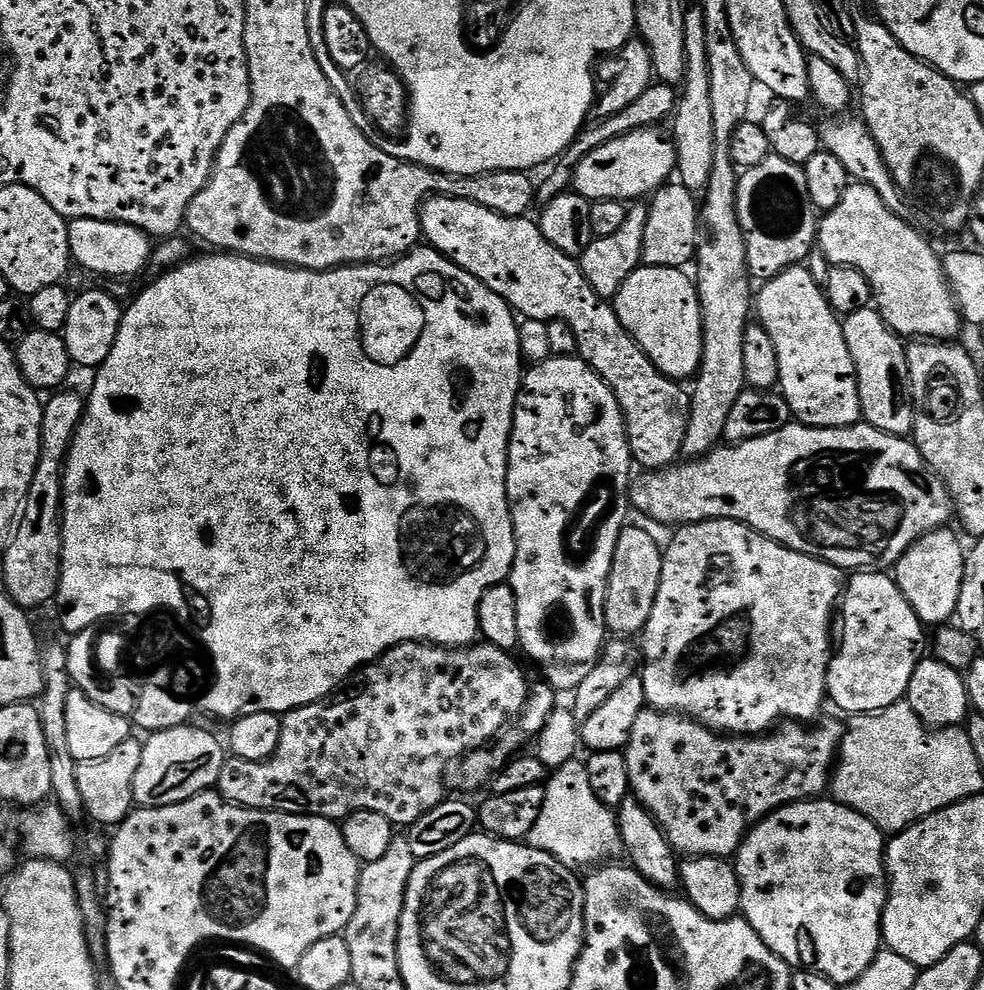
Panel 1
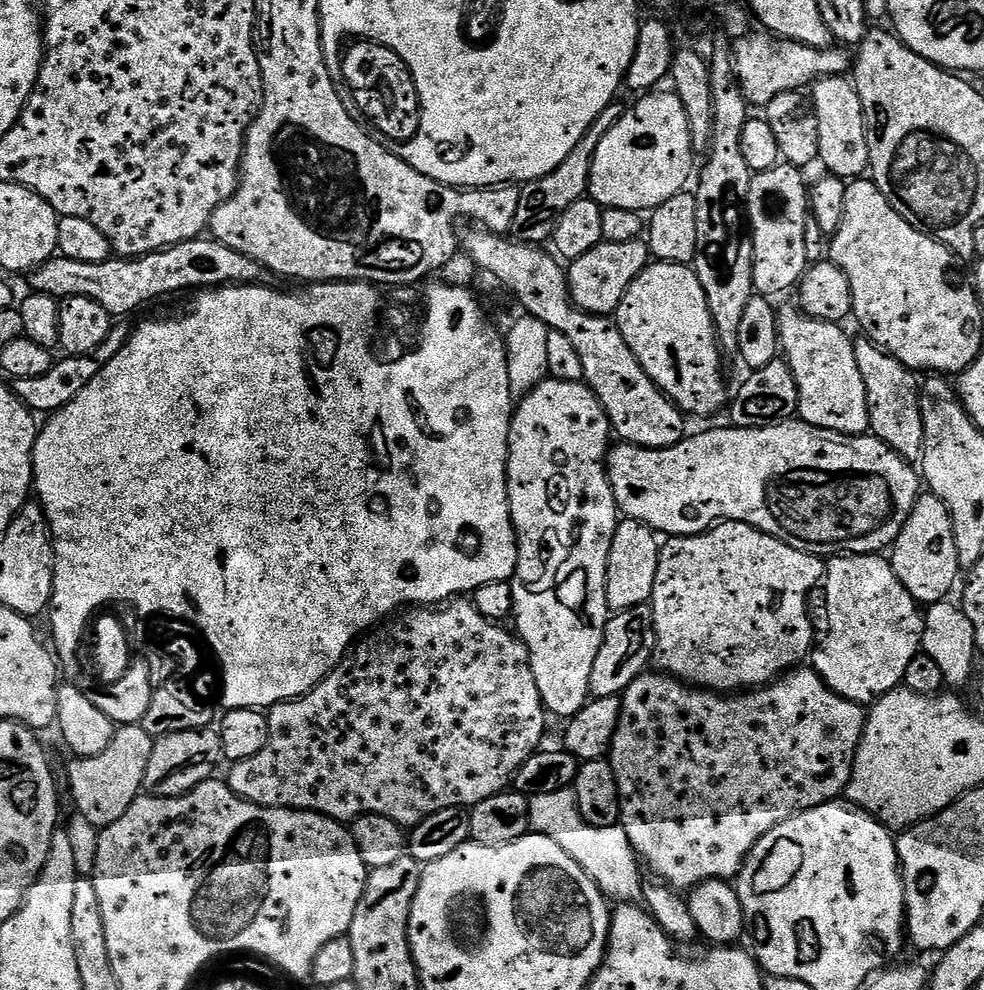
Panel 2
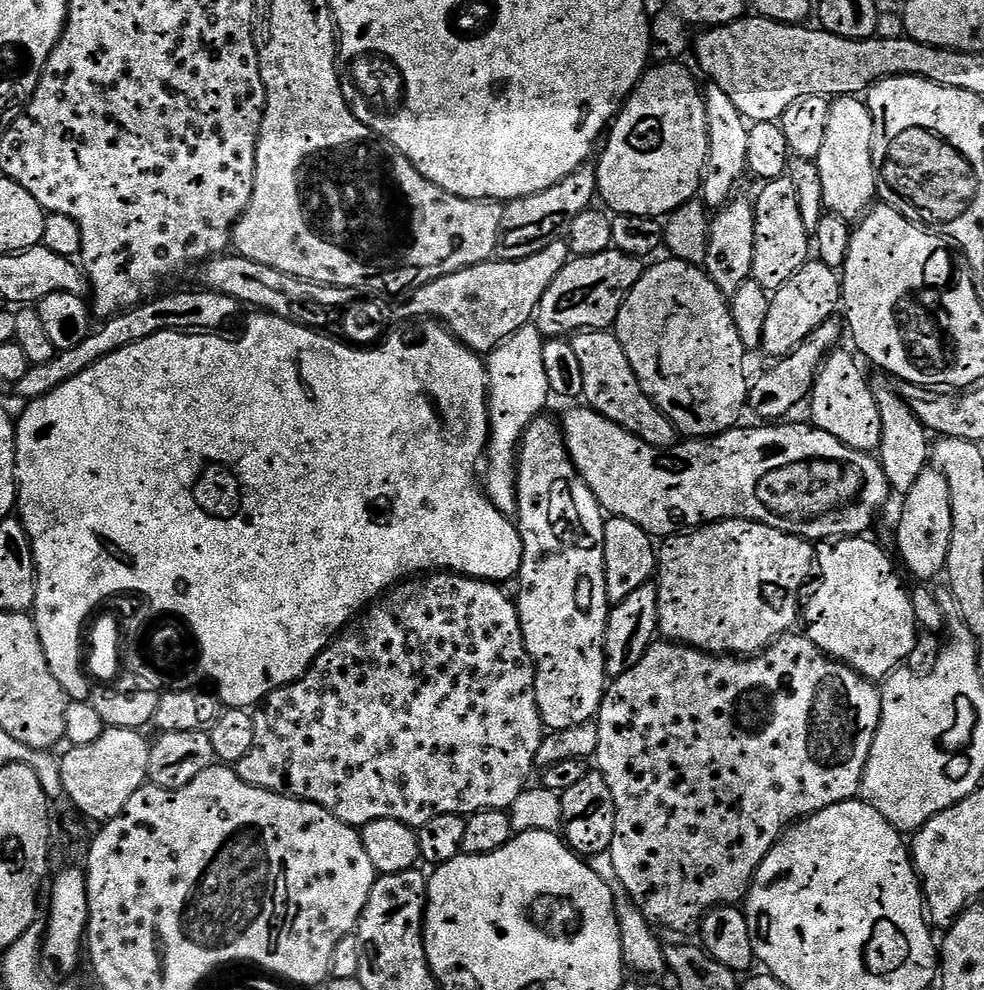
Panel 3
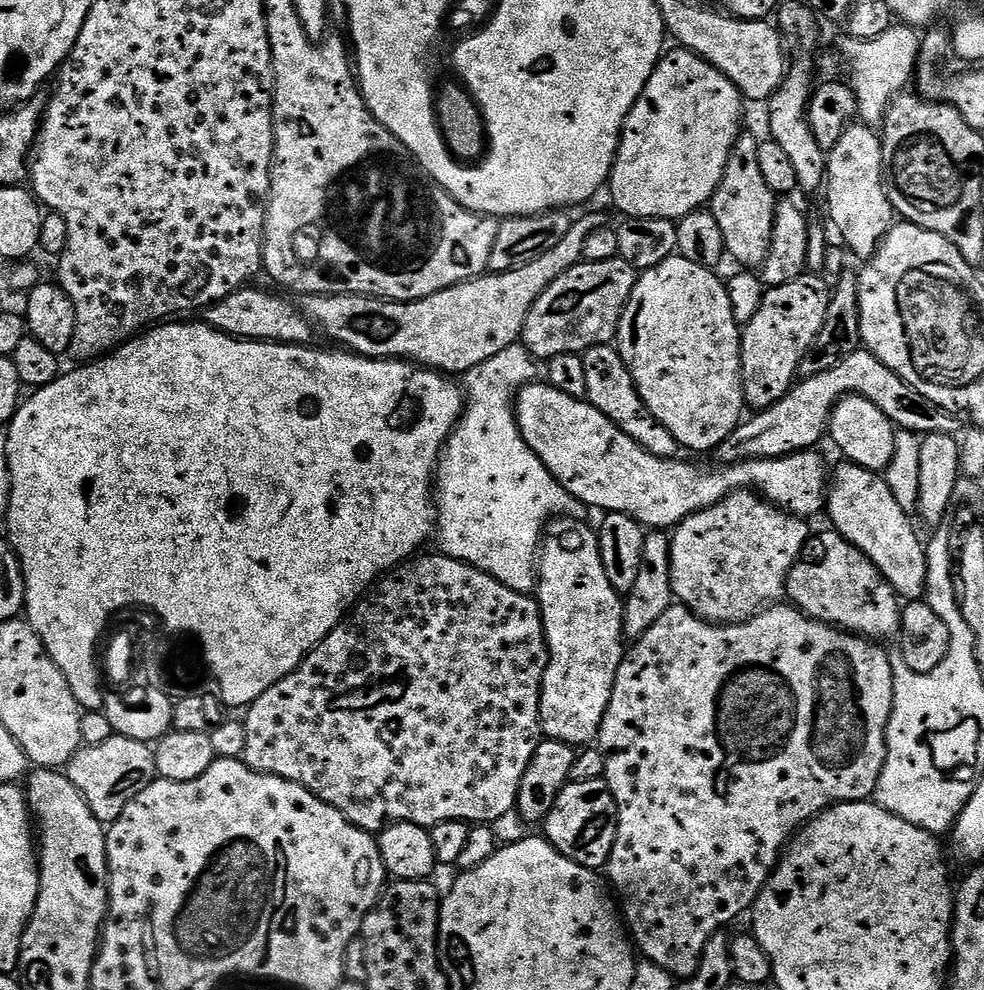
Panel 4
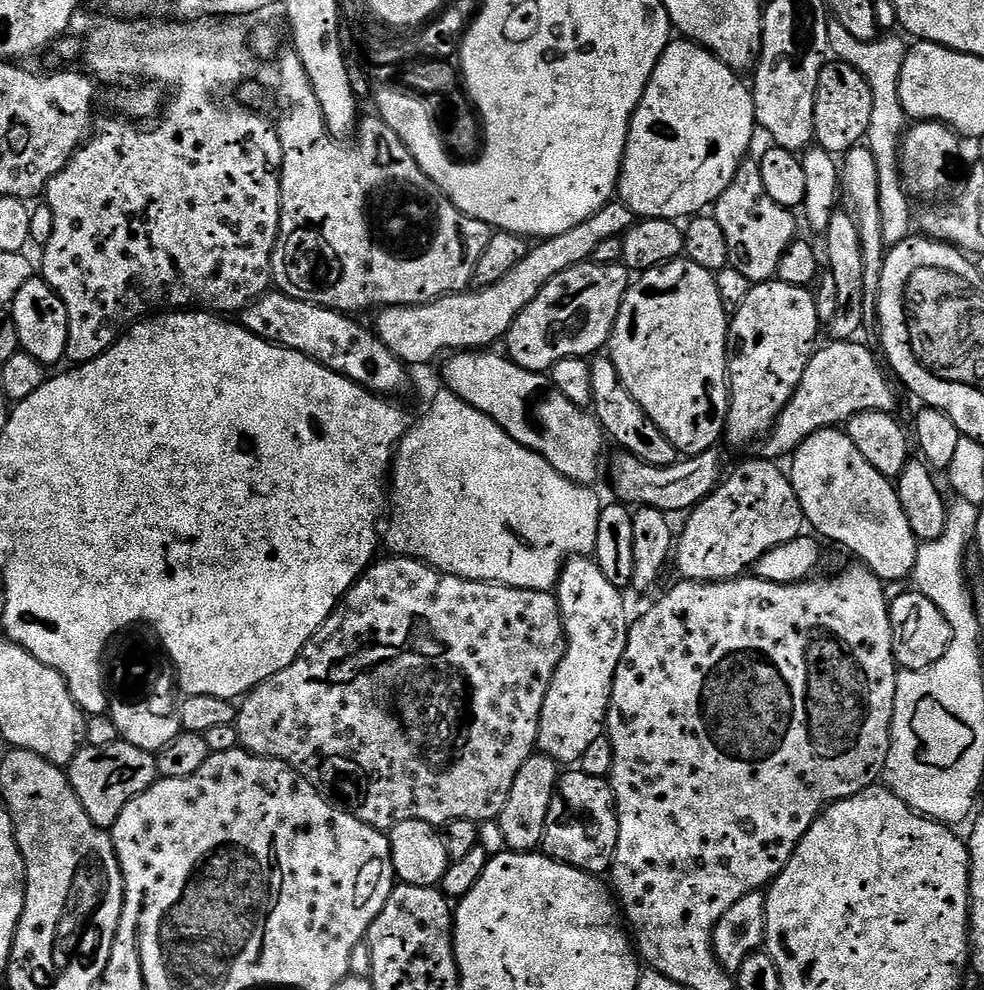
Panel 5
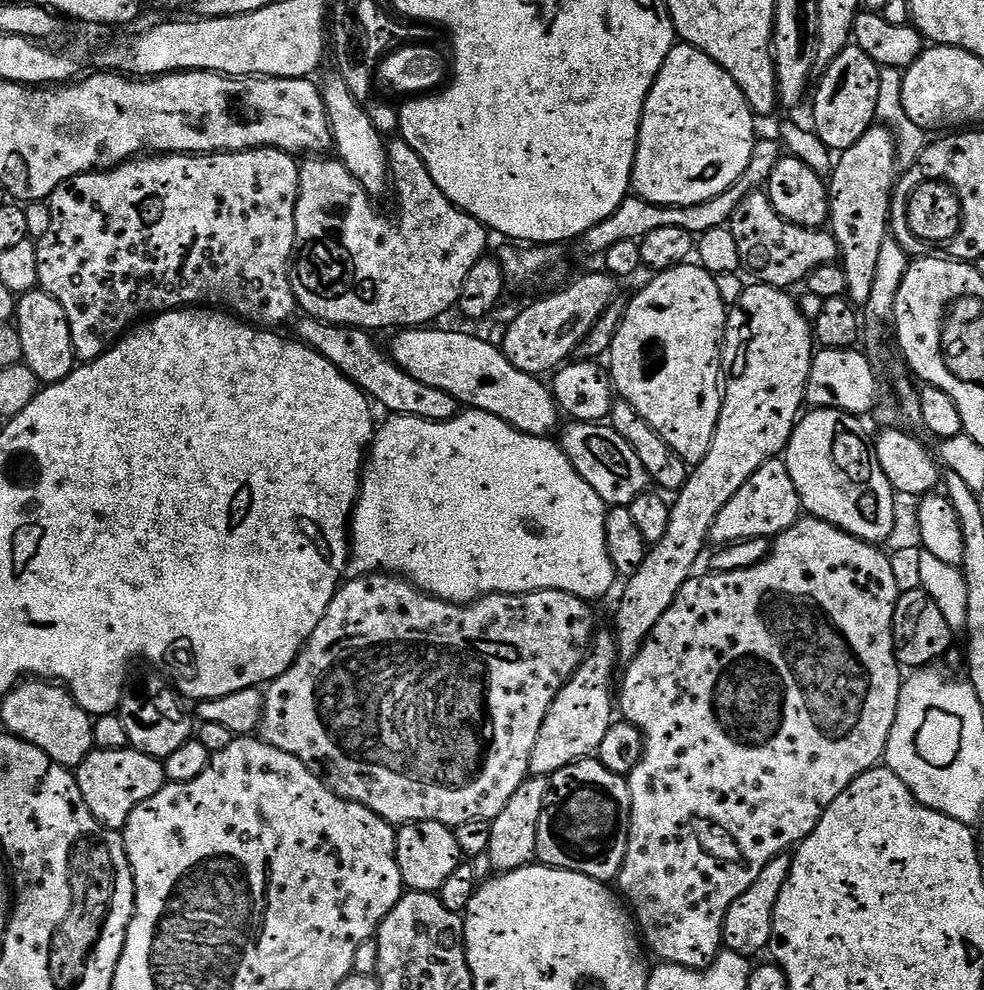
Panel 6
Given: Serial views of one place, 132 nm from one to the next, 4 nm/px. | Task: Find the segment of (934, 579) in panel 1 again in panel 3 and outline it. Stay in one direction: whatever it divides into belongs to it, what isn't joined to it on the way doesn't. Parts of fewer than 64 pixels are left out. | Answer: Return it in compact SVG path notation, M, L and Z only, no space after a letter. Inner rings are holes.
M927 467L918 474L914 486L902 497L900 521L896 524L896 548L904 559L904 564L917 576L917 581L932 582L936 575L941 575L946 566L946 558L950 554L950 534L954 530L954 518L950 506L950 486L946 486L946 478L934 467Z

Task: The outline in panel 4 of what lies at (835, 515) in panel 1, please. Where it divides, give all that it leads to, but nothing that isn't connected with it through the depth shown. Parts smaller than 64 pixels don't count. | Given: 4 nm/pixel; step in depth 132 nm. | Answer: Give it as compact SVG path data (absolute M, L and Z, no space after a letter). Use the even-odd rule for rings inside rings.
M525 383L514 397L516 425L522 438L538 454L546 470L563 486L568 493L589 509L601 508L601 513L617 512L635 520L648 530L672 530L681 524L687 516L714 506L731 492L751 490L764 497L769 504L793 516L813 518L825 511L826 493L830 487L830 472L824 469L824 460L819 451L791 452L788 456L779 456L773 460L741 460L739 464L726 464L716 468L699 468L696 464L687 464L683 458L663 460L638 446L634 438L622 434L606 414L588 403L587 399L575 400L570 394L562 394L552 384Z

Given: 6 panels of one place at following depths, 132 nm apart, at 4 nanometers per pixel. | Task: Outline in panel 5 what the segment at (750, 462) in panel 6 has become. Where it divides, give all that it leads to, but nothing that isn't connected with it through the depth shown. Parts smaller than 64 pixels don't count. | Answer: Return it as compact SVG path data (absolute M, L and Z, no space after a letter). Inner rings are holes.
M775 278L762 284L752 284L745 300L731 313L728 326L728 422L724 425L724 436L732 444L752 444L756 439L771 433L780 411L795 394L798 382L812 357L816 335L822 325L816 309L816 297L808 288L790 286Z

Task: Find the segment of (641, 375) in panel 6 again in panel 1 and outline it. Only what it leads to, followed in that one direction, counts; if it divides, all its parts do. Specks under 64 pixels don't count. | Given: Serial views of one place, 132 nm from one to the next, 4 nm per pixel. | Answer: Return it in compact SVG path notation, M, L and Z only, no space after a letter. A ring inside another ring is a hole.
M647 266L636 268L634 274L622 282L622 290L618 290L611 306L618 314L618 322L622 322L634 342L638 342L662 374L684 382L687 376L689 379L699 372L704 349L704 323L700 313L700 293L687 271Z

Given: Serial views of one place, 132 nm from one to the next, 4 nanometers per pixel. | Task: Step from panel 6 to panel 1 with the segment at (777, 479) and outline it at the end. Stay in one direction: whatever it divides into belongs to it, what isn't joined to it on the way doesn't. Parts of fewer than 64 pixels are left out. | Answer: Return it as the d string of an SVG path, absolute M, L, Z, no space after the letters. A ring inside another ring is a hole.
M703 520L700 524L685 524L677 527L672 536L672 541L666 544L663 549L664 561L662 562L662 578L658 586L658 594L654 598L654 610L646 622L642 633L642 675L644 677L644 698L651 707L656 708L659 712L675 712L682 716L687 716L689 720L698 720L705 728L721 734L731 734L733 736L758 736L773 726L781 722L812 722L821 715L820 707L826 704L828 687L826 678L828 677L828 667L834 655L834 632L832 636L832 607L839 605L842 600L842 593L846 587L846 576L841 569L835 568L834 565L828 564L825 560L819 560L817 556L807 556L801 552L790 550L784 544L772 540L769 536L763 536L761 532L755 532L749 524L741 524L738 520Z

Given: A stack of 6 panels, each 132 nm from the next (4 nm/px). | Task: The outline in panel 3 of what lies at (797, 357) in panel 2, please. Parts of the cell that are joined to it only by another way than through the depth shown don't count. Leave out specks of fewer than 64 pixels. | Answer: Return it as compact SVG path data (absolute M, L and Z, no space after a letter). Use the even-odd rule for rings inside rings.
M831 352L824 361L824 367L816 375L816 385L812 387L810 420L815 427L826 430L826 434L834 434L838 442L859 452L872 454L880 446L882 418L878 418L878 402L873 385L868 385L868 380L860 369L861 361L849 352Z

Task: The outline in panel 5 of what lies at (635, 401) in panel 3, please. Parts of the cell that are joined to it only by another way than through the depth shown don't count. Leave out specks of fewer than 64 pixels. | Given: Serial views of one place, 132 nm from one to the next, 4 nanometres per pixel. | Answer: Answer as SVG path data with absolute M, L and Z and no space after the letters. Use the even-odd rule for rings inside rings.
M597 355L591 361L590 382L592 386L590 408L609 441L617 440L623 451L655 468L665 468L676 463L678 459L676 447L670 442L670 438L666 438L666 434L662 434L662 430L658 430L658 426L646 414L646 410L642 410L642 406L634 402L630 390L626 390L618 374L618 366L614 366L614 362L607 355Z

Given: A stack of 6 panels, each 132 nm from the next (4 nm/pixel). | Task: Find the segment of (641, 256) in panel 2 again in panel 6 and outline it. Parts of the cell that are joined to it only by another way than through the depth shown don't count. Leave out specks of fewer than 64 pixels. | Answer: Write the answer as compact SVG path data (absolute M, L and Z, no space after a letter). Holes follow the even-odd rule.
M603 270L574 280L565 283L559 290L541 295L544 297L534 301L529 308L522 309L505 330L502 351L510 363L518 366L518 370L543 377L544 372L559 369L571 357L568 355L579 349L580 342L586 338L586 334L590 334L598 318L602 318L602 314L617 299L617 277Z

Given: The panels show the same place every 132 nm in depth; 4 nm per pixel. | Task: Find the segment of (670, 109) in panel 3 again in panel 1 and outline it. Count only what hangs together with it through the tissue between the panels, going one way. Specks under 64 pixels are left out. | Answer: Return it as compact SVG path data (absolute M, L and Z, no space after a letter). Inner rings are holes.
M639 128L636 132L624 132L606 141L598 150L586 154L582 162L576 168L572 177L572 188L579 196L587 200L622 200L625 202L636 202L641 198L651 197L656 189L669 183L670 177L676 172L676 145L672 143L667 135L664 136L656 128Z

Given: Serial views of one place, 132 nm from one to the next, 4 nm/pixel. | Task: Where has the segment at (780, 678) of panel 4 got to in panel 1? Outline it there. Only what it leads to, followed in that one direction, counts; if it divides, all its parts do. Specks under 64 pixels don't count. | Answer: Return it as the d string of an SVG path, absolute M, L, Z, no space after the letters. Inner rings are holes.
M645 707L635 719L634 730L630 730L628 744L622 750L630 776L631 795L660 824L677 857L735 857L748 829L765 820L770 813L799 800L815 800L829 791L830 769L840 751L845 725L836 720L823 720L811 726L784 722L758 736L733 736L711 731L700 721L689 720L675 712Z

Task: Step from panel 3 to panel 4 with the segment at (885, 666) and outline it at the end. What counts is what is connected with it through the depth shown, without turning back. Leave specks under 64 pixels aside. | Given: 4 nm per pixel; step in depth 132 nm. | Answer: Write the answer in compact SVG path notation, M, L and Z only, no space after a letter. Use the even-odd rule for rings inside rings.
M835 530L827 531L817 536L815 533L809 539L806 545L809 560L801 559L792 567L786 585L787 599L812 619L843 628L849 634L876 642L883 641L883 636L895 637L900 630L902 611L895 590L858 546Z

